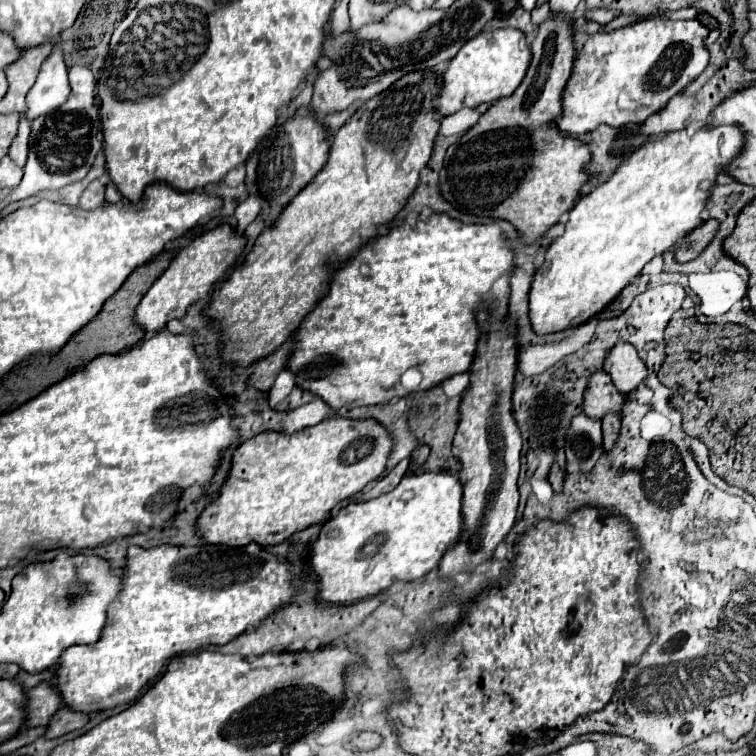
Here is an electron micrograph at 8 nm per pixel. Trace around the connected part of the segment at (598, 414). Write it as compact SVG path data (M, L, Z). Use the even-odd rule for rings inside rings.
M600 370L600 372L592 374L592 382L588 384L584 412L586 412L586 416L590 416L594 420L602 420L610 412L620 414L624 400L626 400L626 396L622 396L616 390L616 386L612 384L610 376L604 370Z

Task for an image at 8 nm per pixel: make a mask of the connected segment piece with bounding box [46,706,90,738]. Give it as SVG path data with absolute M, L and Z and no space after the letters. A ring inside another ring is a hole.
M64 706L64 710L60 710L60 714L56 714L56 718L52 718L52 726L48 728L46 738L58 738L58 736L62 736L66 732L80 730L80 728L84 728L88 724L88 720L90 720L88 714Z

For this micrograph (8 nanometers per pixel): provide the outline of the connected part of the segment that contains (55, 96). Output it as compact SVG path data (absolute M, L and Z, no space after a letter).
M56 46L56 50L48 56L44 62L36 84L26 96L26 120L32 122L42 114L48 114L60 104L64 104L70 96L70 84L68 84L68 68L62 60L62 50Z

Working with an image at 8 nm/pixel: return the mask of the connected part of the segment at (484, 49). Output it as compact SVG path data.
M498 28L482 30L472 42L464 44L464 50L456 54L444 72L444 88L438 96L438 112L442 116L454 114L462 108L476 108L482 102L496 102L504 96L510 96L512 90L524 80L528 66L532 62L532 52L522 30L516 28Z

